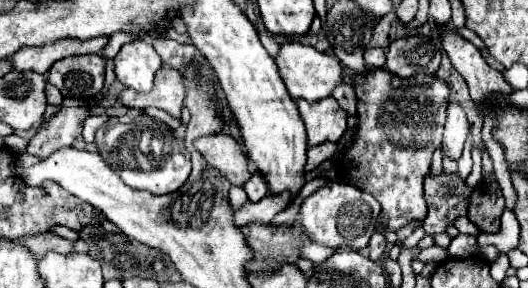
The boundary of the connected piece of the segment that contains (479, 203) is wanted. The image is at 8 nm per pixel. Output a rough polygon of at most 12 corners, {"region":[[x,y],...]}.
{"region":[[479,183],[467,217],[497,233],[505,201],[497,183]]}

